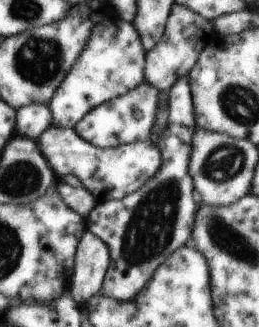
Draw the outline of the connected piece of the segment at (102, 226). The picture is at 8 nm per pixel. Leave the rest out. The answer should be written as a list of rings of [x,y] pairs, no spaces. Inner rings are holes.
[[[180,77],[168,95],[166,131],[162,131],[156,141],[162,157],[160,171],[138,191],[120,200],[97,204],[86,217],[87,230],[104,242],[109,250],[110,265],[101,290],[106,297],[117,301],[134,299],[174,251],[191,243],[199,207],[188,171],[192,141],[197,129],[193,106],[188,79]]]

